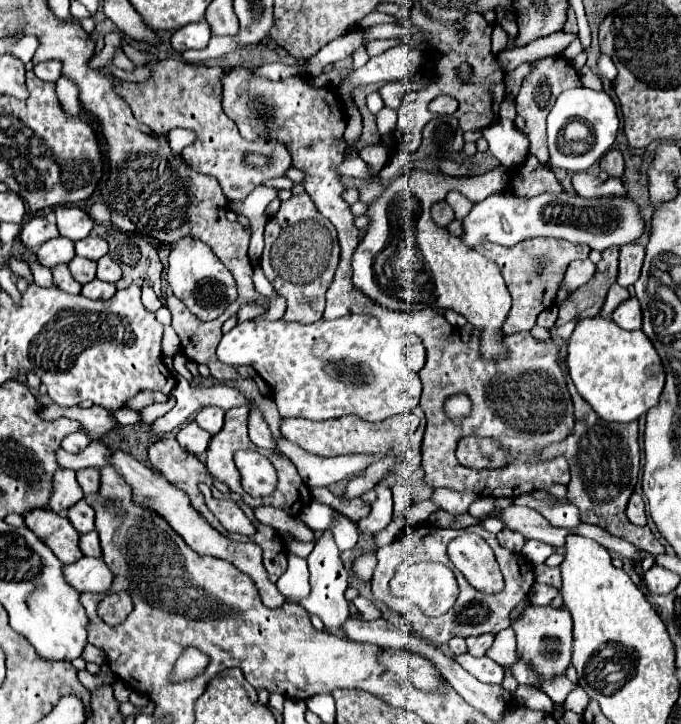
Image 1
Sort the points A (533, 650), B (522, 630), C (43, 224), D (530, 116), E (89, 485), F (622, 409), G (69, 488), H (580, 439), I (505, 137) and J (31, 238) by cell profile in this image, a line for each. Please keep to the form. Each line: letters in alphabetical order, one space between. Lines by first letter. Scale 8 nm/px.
A B
C J
D
E
F
G
H
I

